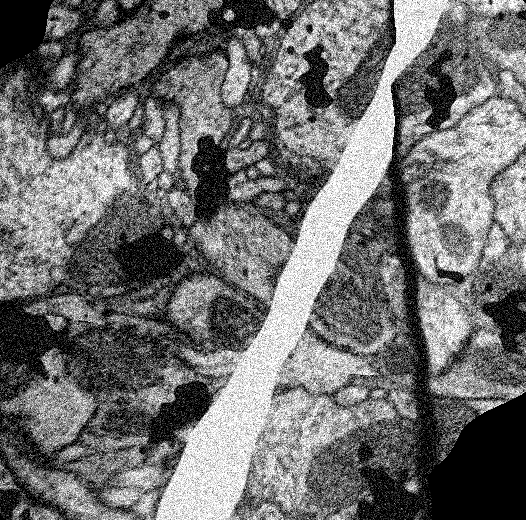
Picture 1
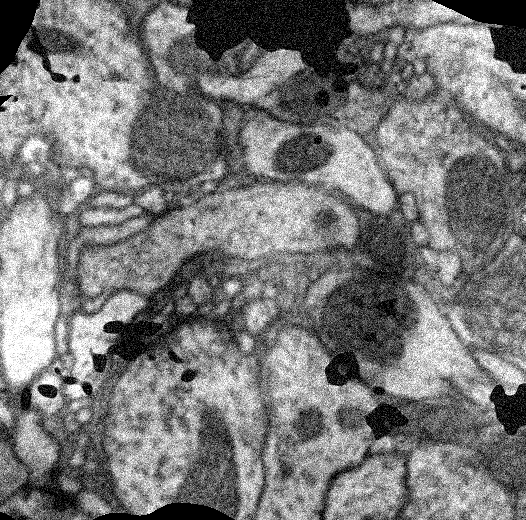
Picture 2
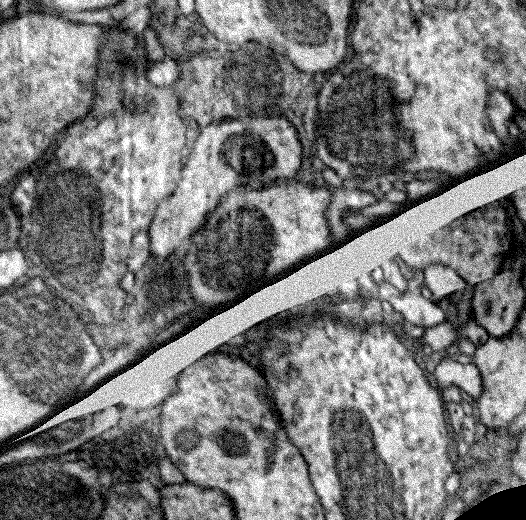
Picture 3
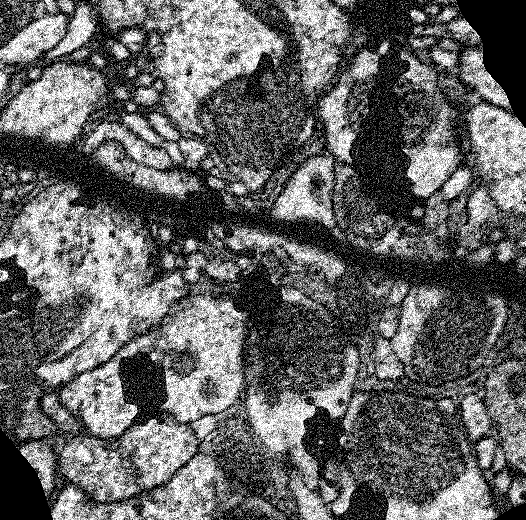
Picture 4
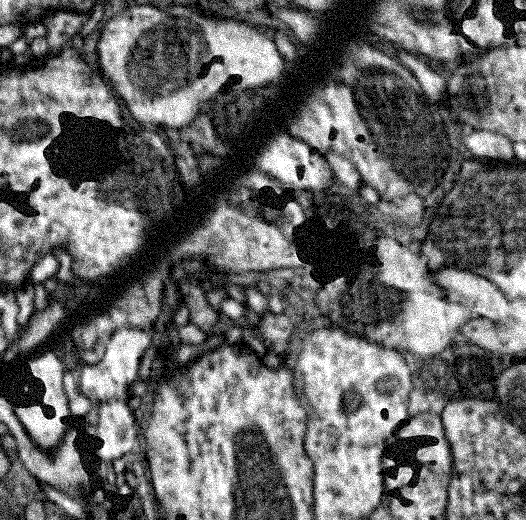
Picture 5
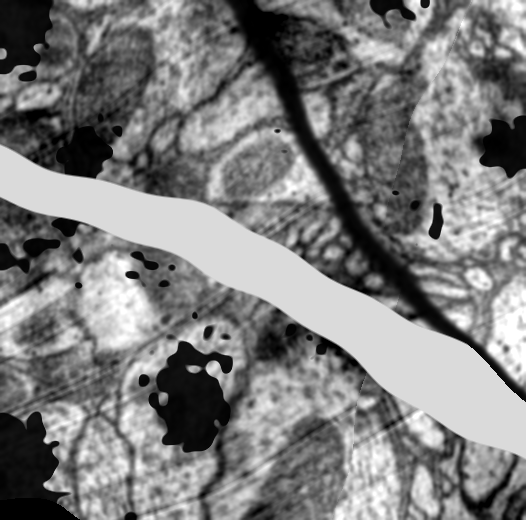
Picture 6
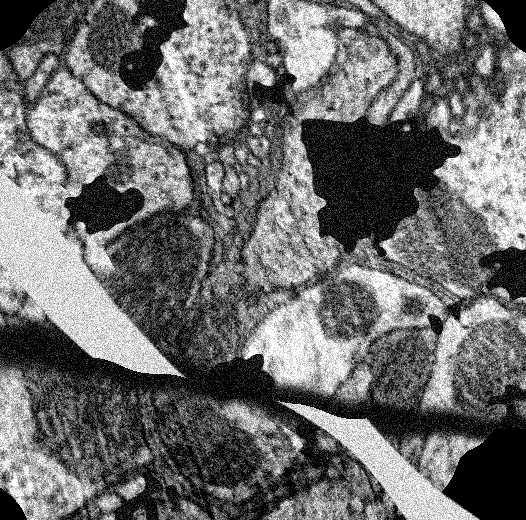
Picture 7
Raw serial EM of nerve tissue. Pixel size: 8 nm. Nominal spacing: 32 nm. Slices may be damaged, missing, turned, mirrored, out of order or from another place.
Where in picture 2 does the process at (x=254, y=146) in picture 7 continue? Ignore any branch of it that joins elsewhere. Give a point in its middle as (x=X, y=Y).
(x=199, y=291)

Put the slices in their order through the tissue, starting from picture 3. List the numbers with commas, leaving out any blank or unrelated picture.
3, 1, 6, 5, 2, 4, 7

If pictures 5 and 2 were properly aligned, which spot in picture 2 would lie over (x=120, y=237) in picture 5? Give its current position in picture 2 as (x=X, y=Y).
(x=110, y=141)

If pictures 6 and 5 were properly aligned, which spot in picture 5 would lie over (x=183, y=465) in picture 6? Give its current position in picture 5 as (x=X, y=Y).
(x=330, y=442)

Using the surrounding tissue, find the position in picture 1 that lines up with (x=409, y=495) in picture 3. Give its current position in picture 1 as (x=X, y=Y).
(x=375, y=20)

